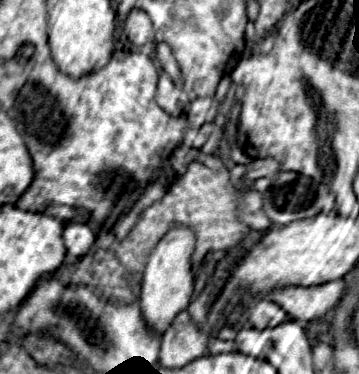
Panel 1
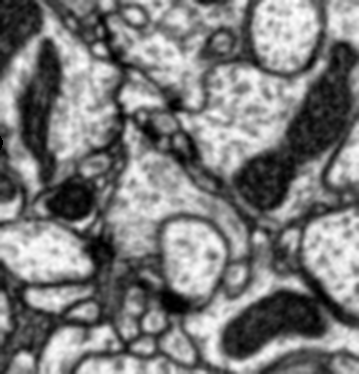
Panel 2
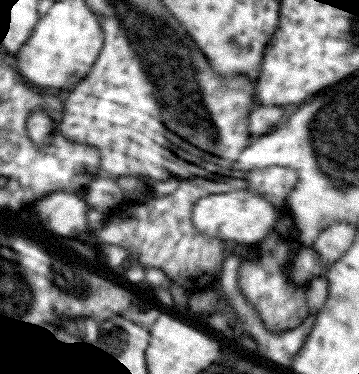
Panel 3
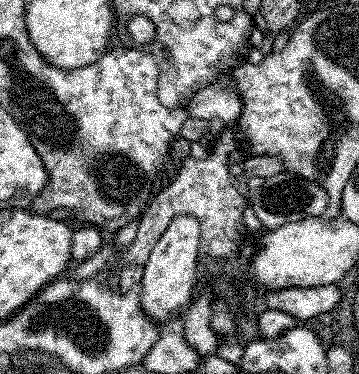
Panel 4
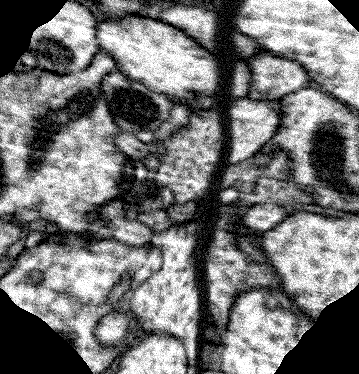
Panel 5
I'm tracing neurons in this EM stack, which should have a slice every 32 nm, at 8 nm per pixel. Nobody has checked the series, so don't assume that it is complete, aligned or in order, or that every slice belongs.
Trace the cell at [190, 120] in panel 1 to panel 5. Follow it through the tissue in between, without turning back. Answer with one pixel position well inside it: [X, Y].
[134, 232]

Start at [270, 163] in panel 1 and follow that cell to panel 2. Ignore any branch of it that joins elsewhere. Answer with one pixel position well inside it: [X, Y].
[92, 166]

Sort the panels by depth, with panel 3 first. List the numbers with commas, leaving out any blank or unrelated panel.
3, 2, 4, 5, 1

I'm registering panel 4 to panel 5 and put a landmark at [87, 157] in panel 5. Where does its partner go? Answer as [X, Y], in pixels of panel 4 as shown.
[284, 129]

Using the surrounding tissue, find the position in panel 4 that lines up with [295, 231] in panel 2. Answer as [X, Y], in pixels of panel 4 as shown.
[79, 236]

